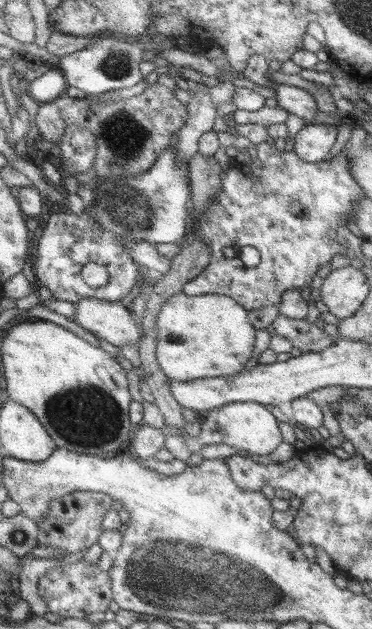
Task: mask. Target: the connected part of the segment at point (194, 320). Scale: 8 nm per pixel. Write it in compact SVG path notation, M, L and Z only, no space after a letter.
M183 292L172 295L161 308L161 312L157 315L157 322L155 322L155 331L157 331L156 360L161 371L169 380L177 382L219 378L244 371L252 358L256 341L256 330L247 316L247 310L226 295L188 296Z

